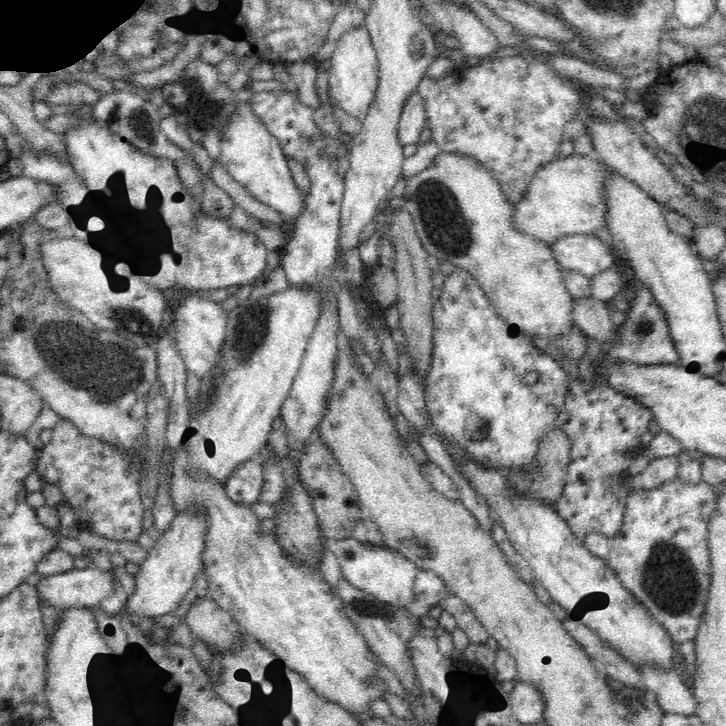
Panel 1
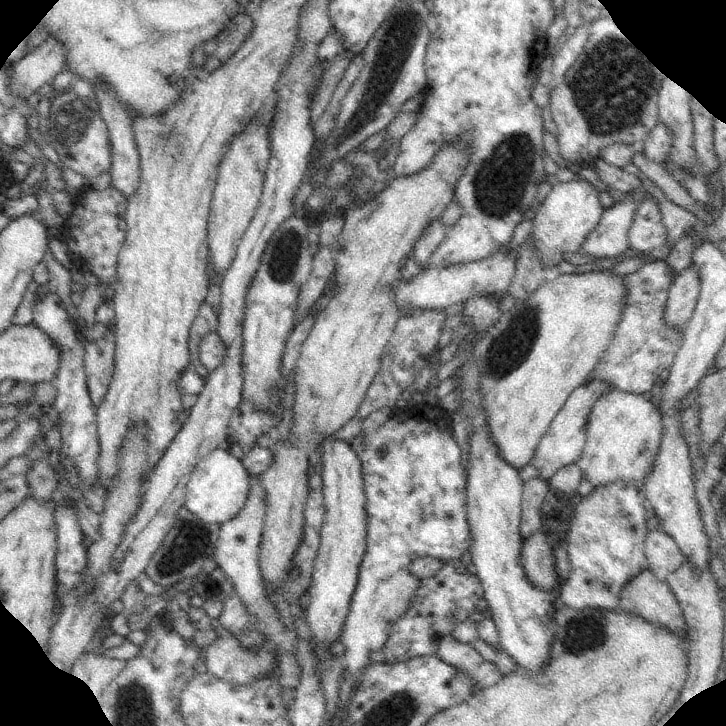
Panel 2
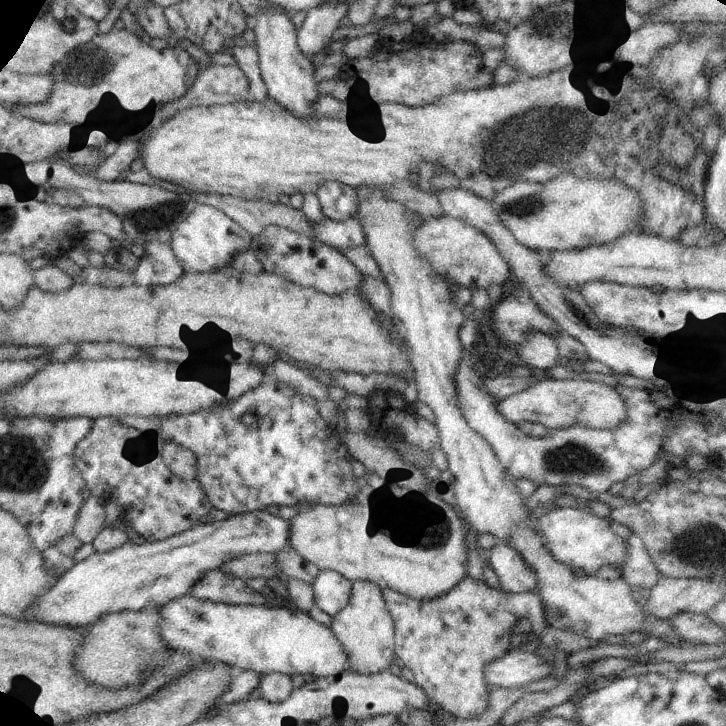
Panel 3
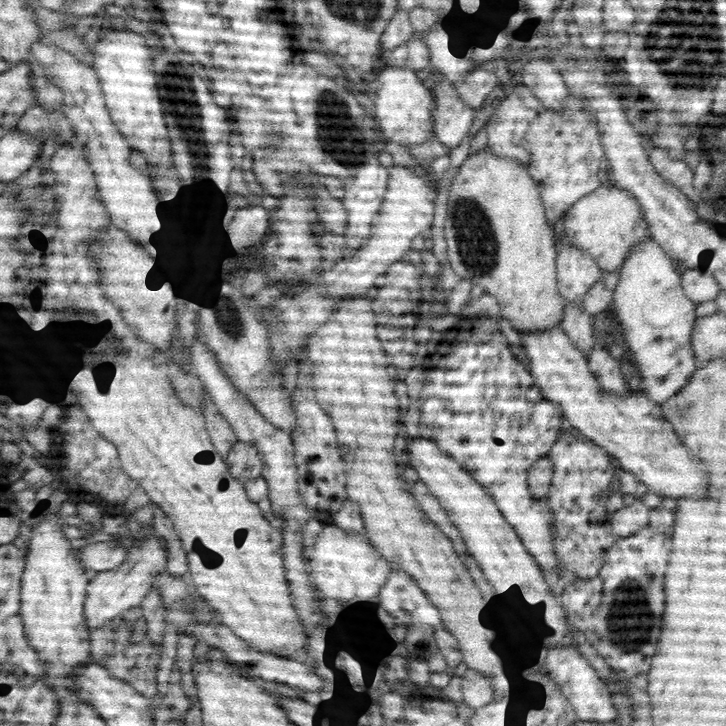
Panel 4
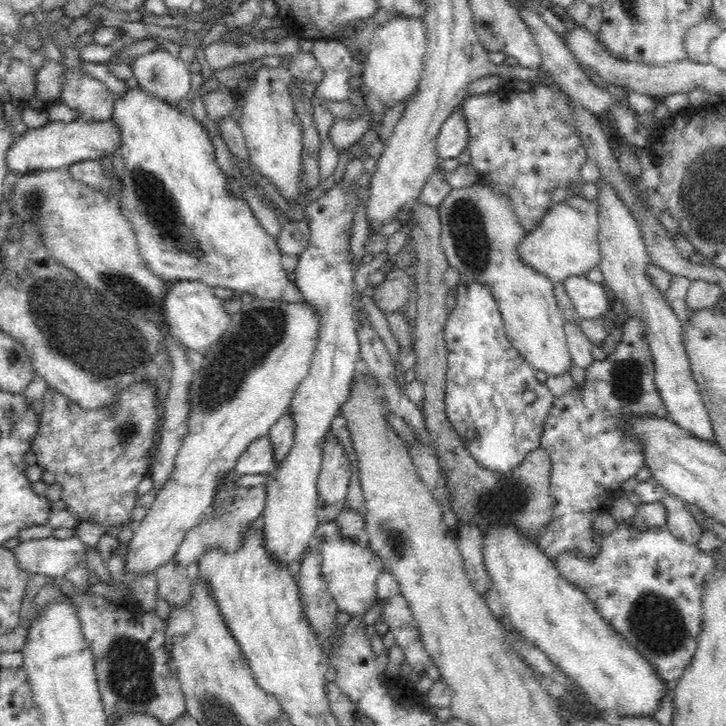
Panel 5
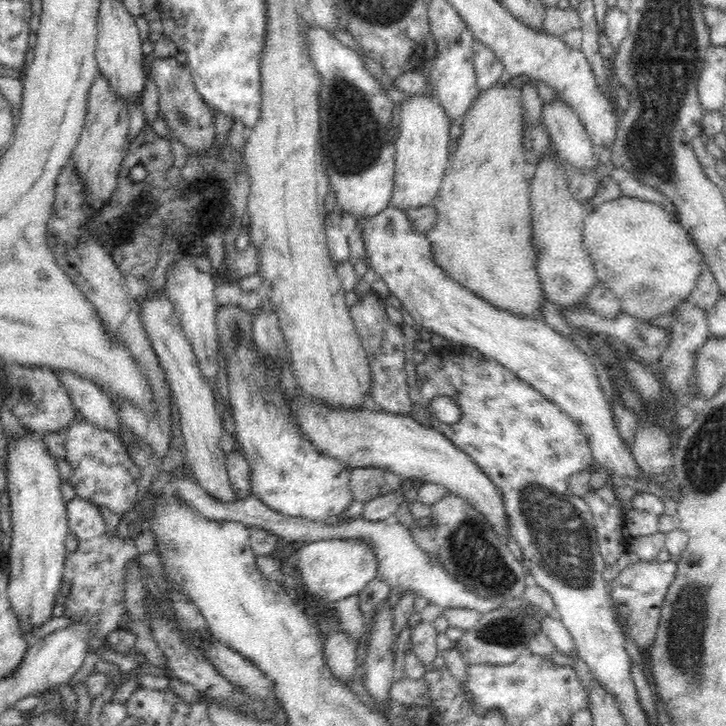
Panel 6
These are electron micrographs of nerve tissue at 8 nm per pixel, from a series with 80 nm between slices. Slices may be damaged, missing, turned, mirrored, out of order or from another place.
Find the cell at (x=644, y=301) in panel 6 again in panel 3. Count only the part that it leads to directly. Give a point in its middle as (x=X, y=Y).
(x=365, y=631)

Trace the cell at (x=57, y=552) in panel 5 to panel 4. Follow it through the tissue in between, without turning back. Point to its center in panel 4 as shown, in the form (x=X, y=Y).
(x=99, y=556)

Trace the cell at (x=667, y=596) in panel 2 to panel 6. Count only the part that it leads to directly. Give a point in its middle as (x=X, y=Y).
(x=716, y=363)

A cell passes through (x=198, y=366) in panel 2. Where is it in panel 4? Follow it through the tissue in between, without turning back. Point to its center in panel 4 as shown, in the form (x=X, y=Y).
(x=223, y=436)

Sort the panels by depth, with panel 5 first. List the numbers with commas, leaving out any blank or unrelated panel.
5, 1, 3, 4, 2, 6

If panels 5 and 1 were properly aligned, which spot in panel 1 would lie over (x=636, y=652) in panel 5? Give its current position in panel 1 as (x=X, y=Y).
(x=659, y=614)

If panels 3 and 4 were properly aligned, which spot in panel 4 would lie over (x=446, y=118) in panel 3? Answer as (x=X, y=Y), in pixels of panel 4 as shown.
(x=117, y=417)

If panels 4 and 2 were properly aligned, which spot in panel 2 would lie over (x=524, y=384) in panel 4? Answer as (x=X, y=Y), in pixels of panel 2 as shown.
(x=459, y=496)

